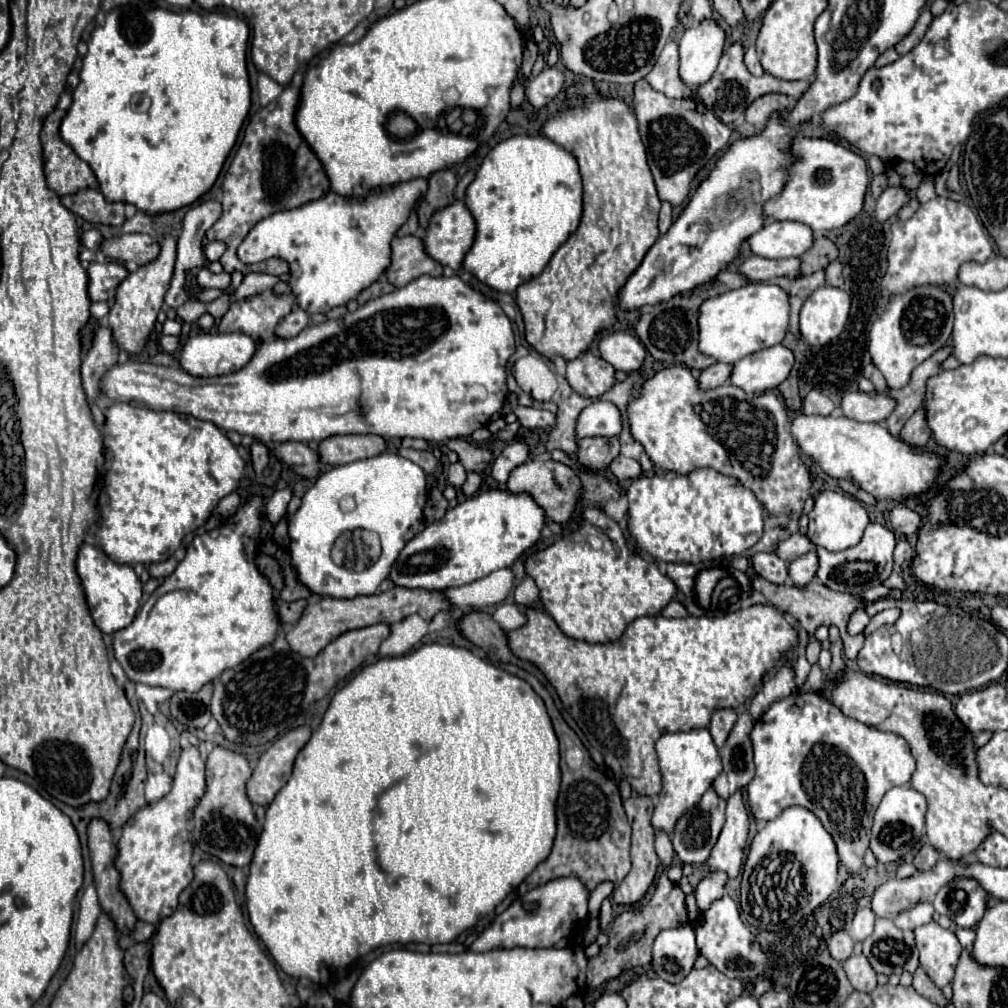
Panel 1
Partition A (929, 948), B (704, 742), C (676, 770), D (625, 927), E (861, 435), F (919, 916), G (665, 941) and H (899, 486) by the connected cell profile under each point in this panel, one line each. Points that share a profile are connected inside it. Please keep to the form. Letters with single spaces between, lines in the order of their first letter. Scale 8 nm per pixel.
A
B C
D
E H
F
G

